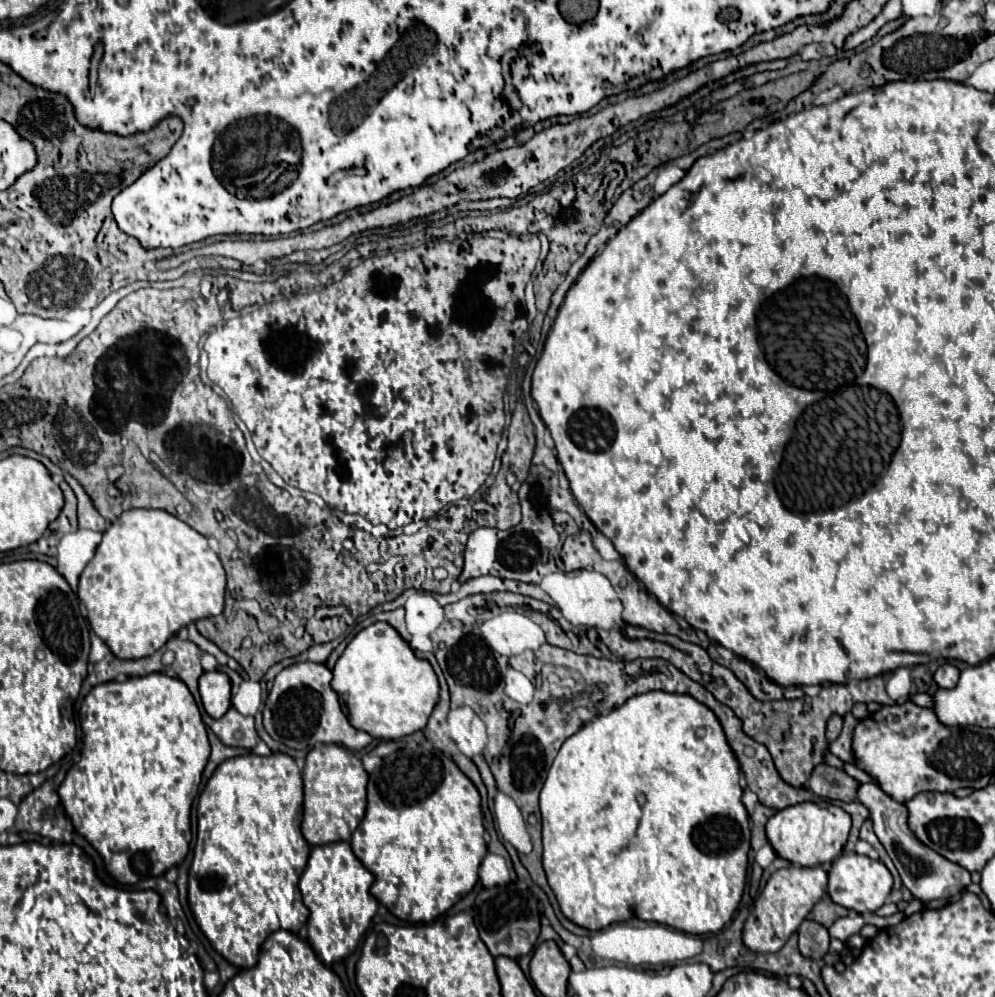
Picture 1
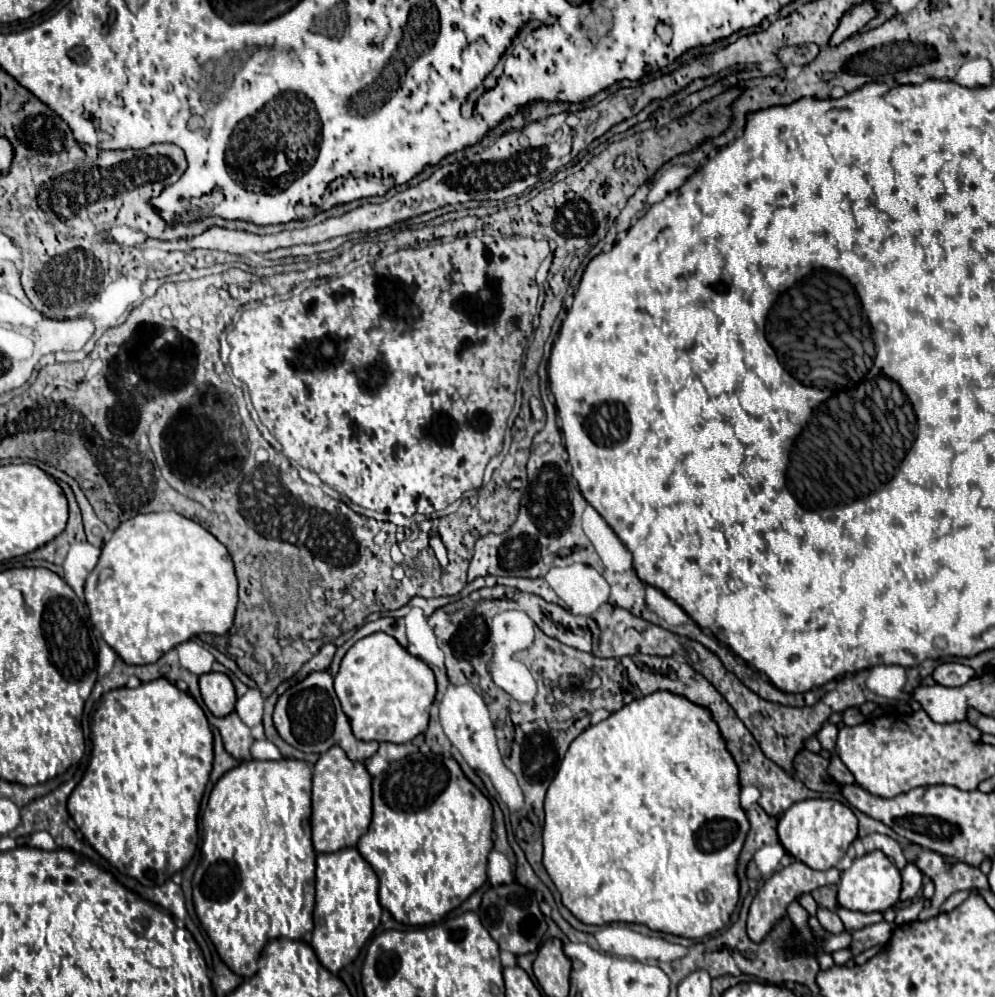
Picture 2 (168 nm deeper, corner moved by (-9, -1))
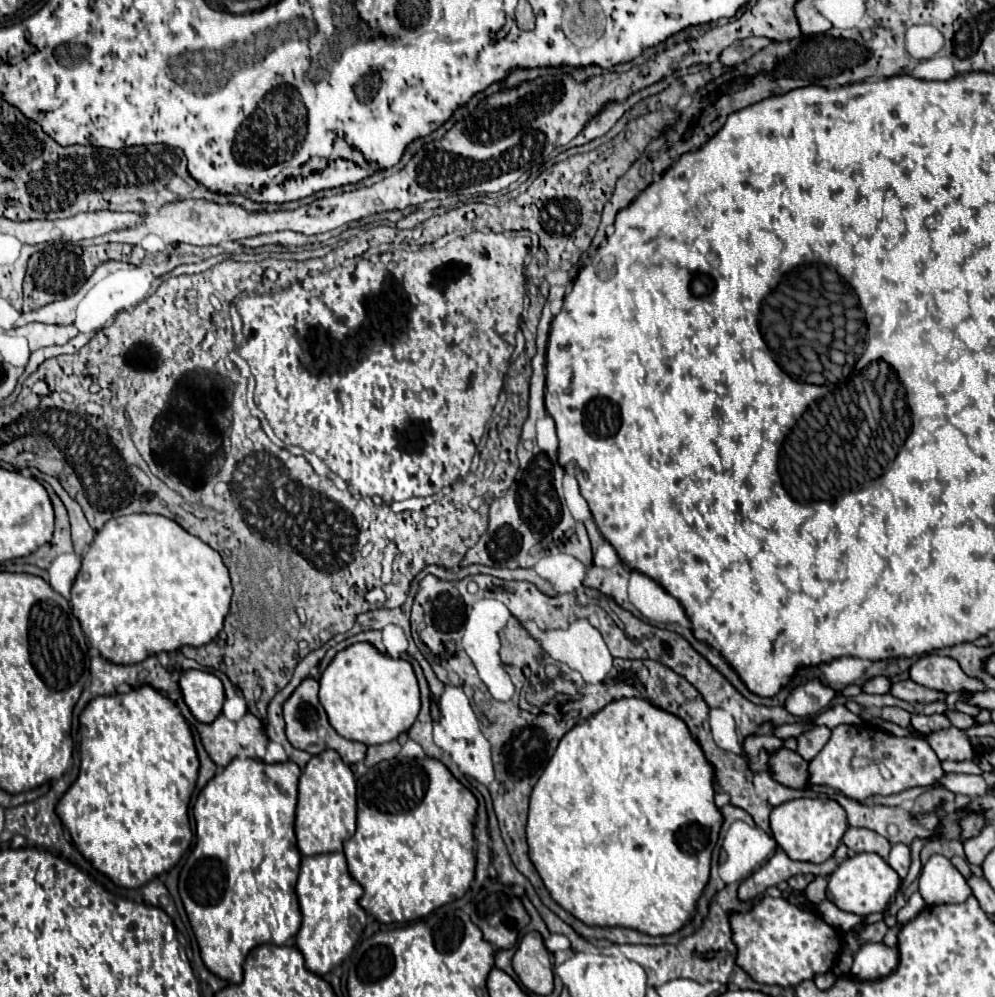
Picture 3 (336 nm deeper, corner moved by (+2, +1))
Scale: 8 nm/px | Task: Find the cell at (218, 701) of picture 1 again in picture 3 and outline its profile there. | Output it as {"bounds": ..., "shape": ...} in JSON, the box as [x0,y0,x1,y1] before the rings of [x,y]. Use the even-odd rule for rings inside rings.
{"bounds":[179,670,225,724],"shape":[[[187,670],[179,678],[179,688],[185,704],[199,722],[211,724],[221,714],[225,692],[221,680],[211,672]]]}

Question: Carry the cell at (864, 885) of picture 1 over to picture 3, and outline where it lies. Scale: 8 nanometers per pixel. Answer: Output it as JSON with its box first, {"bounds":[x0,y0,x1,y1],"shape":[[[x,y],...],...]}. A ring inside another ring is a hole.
{"bounds":[827,852,901,916],"shape":[[[867,852],[847,858],[843,864],[839,864],[839,868],[827,880],[829,880],[827,898],[837,908],[859,914],[859,916],[867,916],[871,912],[883,912],[901,882],[897,872],[881,856],[867,854]]]}

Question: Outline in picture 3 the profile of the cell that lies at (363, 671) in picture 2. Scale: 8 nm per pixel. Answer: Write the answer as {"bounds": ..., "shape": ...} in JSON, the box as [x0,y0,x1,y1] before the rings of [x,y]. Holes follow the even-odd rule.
{"bounds":[319,644,419,744],"shape":[[[353,644],[339,652],[319,680],[319,702],[335,732],[361,744],[385,744],[407,732],[419,714],[419,686],[407,660],[389,658],[371,644]]]}

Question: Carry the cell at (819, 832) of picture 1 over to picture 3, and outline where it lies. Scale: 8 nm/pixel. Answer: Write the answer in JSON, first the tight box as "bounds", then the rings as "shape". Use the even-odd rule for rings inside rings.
{"bounds":[771,798,847,864],"shape":[[[797,798],[777,806],[771,812],[771,830],[773,838],[791,860],[819,864],[831,858],[837,850],[847,830],[847,816],[845,810],[831,798]]]}

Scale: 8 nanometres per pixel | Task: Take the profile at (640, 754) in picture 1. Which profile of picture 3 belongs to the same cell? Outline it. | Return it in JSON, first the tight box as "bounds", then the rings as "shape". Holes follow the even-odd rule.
{"bounds":[527,698,723,936],"shape":[[[621,698],[607,704],[597,714],[589,716],[575,728],[571,728],[559,742],[553,758],[549,760],[545,772],[531,792],[529,802],[529,820],[527,820],[527,844],[529,858],[537,868],[539,876],[545,882],[551,898],[571,912],[575,918],[585,922],[587,926],[623,926],[645,932],[649,936],[663,936],[677,932],[683,924],[687,924],[695,914],[695,904],[709,880],[709,864],[711,852],[719,836],[719,828],[723,822],[721,812],[713,802],[713,766],[705,760],[701,746],[693,740],[691,732],[685,728],[685,722],[677,716],[649,704],[641,698]]]}

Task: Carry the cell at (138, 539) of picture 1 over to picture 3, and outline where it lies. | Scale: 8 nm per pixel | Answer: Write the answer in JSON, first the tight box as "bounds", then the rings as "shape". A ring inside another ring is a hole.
{"bounds":[71,514,231,664],"shape":[[[129,514],[107,520],[83,556],[81,570],[71,588],[71,608],[89,644],[113,664],[137,664],[159,652],[209,644],[223,628],[229,602],[231,582],[219,552],[171,518],[159,514]]]}

